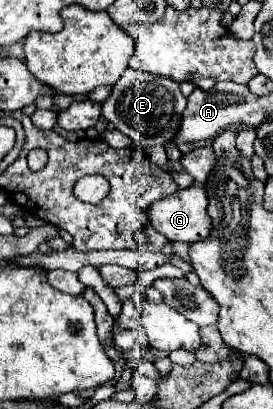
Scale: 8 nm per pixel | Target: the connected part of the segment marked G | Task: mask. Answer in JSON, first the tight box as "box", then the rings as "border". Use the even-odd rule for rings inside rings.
{"box":[148,185,210,245],"border":[[[192,185],[188,189],[178,189],[174,195],[164,197],[150,205],[148,217],[156,231],[160,231],[168,241],[184,241],[188,245],[202,241],[210,235],[210,215],[208,215],[208,197],[202,185]]]}

